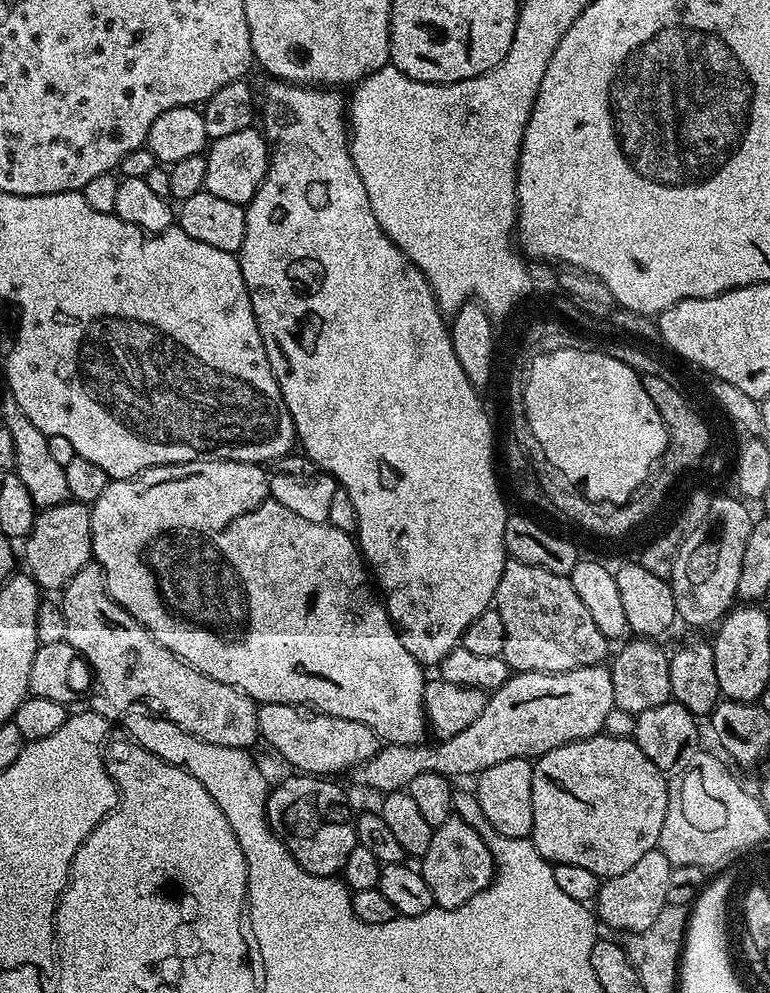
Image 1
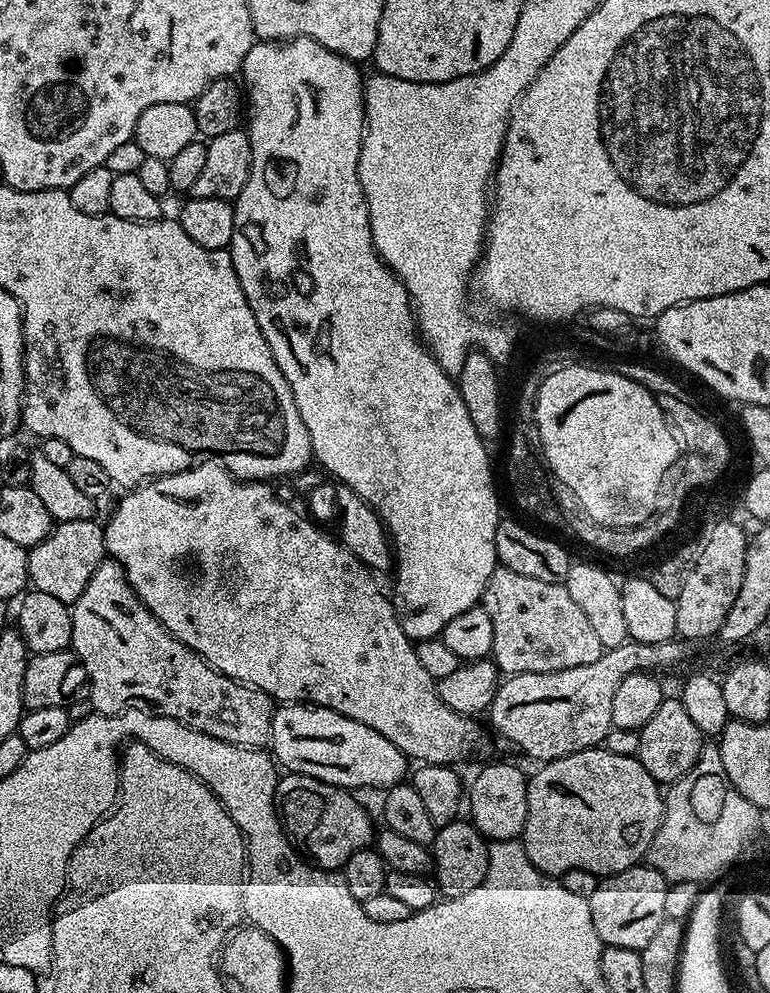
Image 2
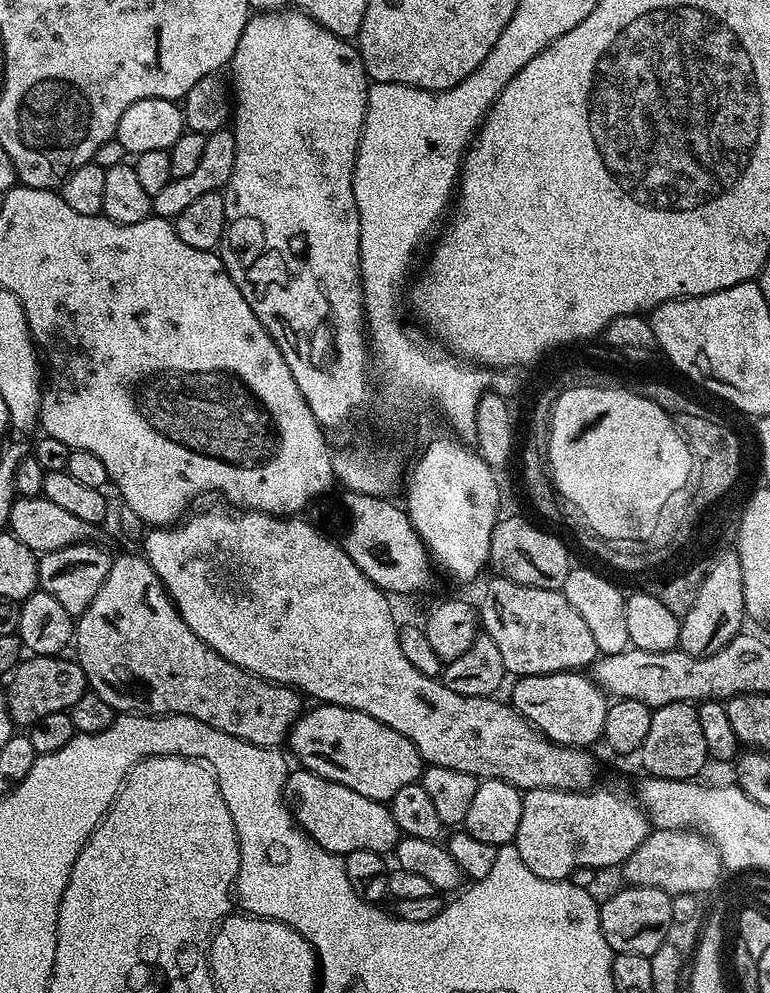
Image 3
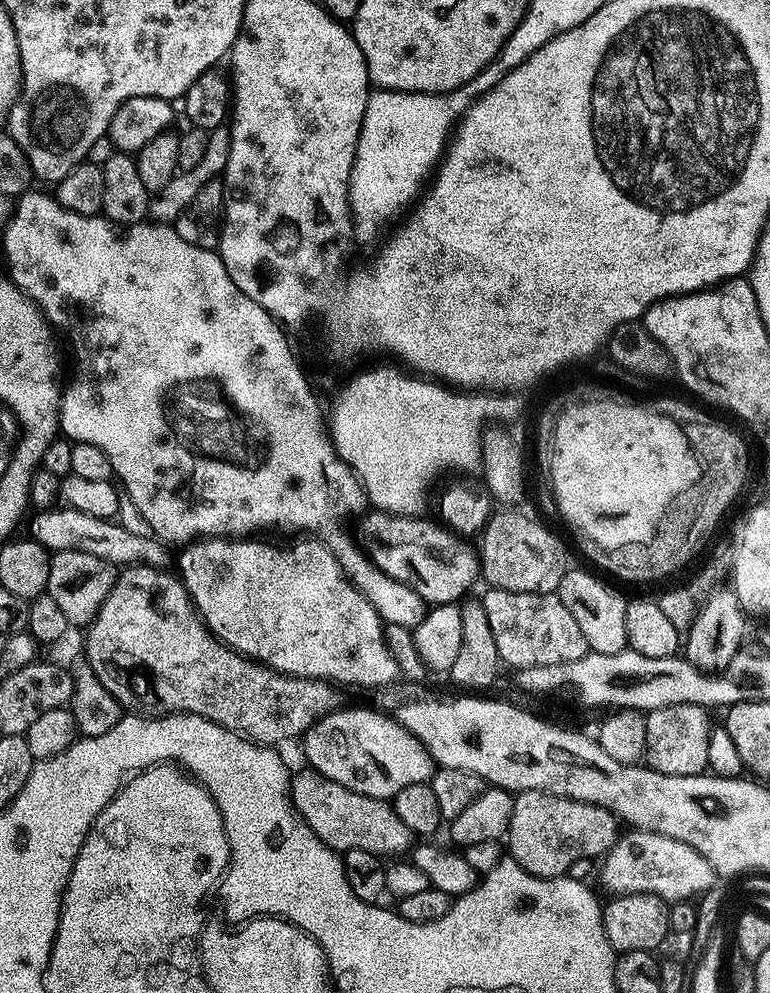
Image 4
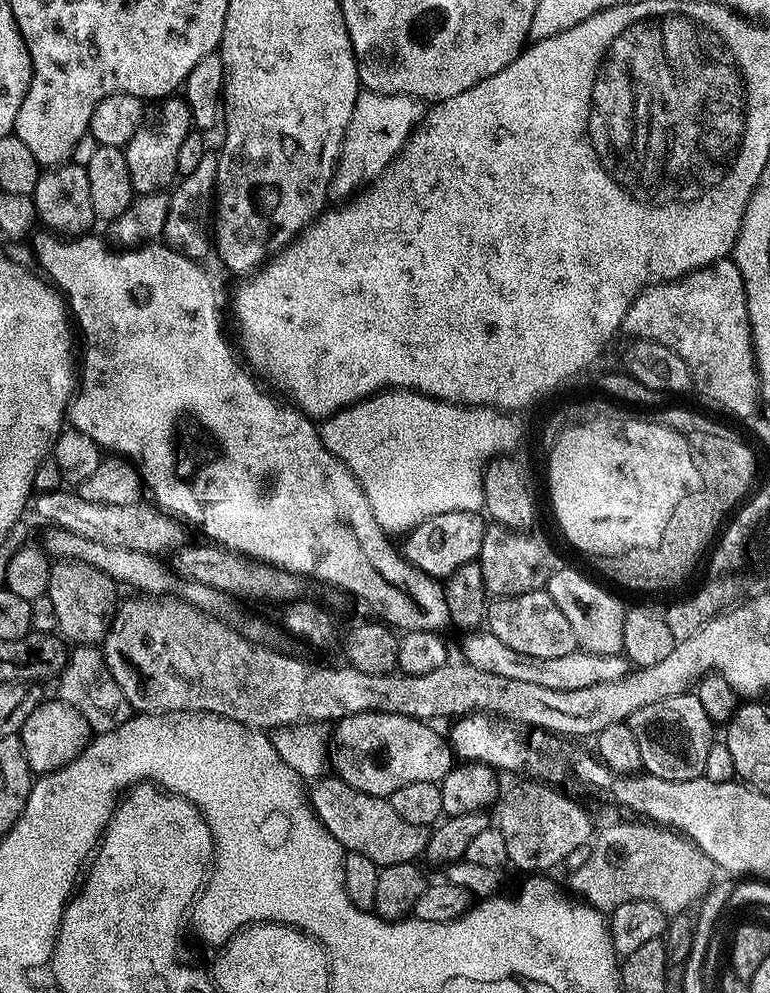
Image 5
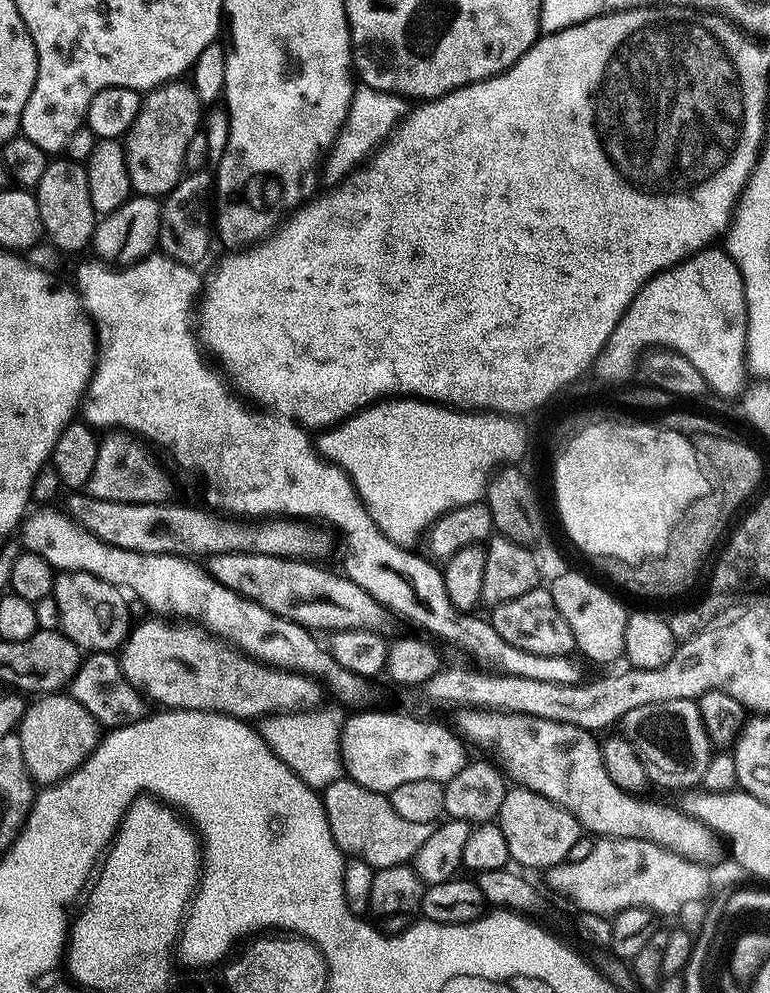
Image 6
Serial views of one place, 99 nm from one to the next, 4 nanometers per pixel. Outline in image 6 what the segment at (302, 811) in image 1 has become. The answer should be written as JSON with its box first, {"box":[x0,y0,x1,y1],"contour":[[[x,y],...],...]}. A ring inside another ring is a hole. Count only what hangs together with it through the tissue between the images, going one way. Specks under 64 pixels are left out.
{"box":[322,778,433,870],"contour":[[[347,778],[335,780],[329,788],[323,789],[322,799],[326,818],[330,822],[330,834],[334,834],[334,842],[343,850],[345,857],[366,862],[373,870],[399,864],[407,865],[416,855],[418,846],[422,846],[422,842],[426,842],[426,838],[430,838],[432,833],[433,825],[426,822],[410,822],[407,818],[401,818],[385,793],[366,790],[366,786]]]}

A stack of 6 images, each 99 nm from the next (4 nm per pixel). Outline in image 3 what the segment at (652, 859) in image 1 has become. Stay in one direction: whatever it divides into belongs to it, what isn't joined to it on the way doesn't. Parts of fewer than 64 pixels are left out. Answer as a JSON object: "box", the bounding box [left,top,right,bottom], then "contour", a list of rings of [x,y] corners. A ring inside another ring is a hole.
{"box":[600,884,672,958],"contour":[[[641,884],[623,886],[613,896],[608,896],[600,904],[600,925],[606,942],[613,953],[642,954],[651,958],[666,942],[672,919],[670,906],[672,896],[660,888],[651,888]]]}

